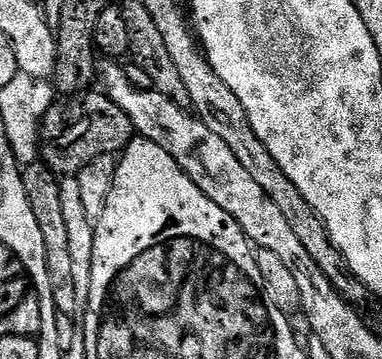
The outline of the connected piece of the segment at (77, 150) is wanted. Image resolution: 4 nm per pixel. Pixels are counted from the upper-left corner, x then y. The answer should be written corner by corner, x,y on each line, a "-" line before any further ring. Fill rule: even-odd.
88,92
82,98
84,101
73,106
63,118
52,116
44,124
41,130
41,161
51,168
52,173
78,175
86,165
101,155
122,154
136,136
133,123
129,123
129,115
125,115
117,103
110,101
106,92
95,92

